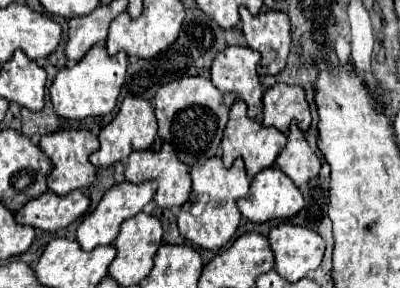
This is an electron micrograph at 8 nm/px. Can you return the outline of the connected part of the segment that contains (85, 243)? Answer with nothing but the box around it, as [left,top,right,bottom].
[76,181,156,251]

